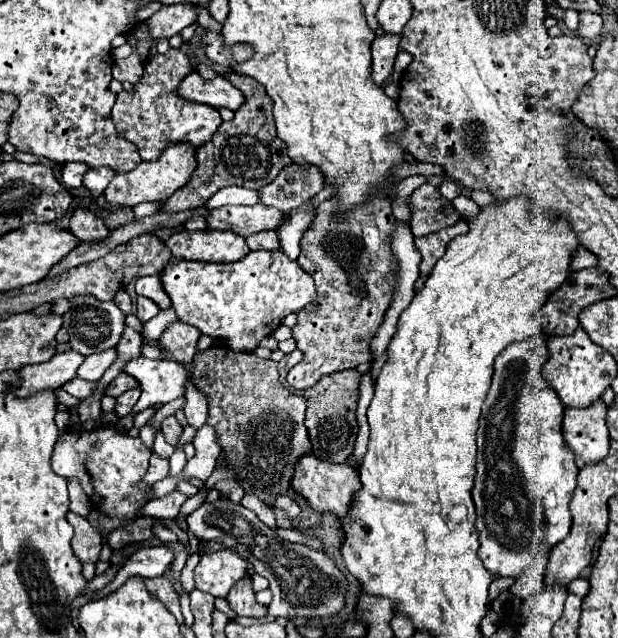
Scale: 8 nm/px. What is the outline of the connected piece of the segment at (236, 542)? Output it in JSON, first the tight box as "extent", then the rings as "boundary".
{"extent":[186,499,346,621],"boundary":[[[218,499],[214,503],[202,503],[196,511],[186,517],[186,533],[198,541],[216,541],[240,557],[244,557],[258,575],[270,581],[272,603],[268,605],[266,621],[276,617],[326,617],[338,613],[344,605],[346,577],[338,573],[334,561],[322,551],[308,545],[288,543],[276,537],[250,509],[236,505],[228,499]]]}

